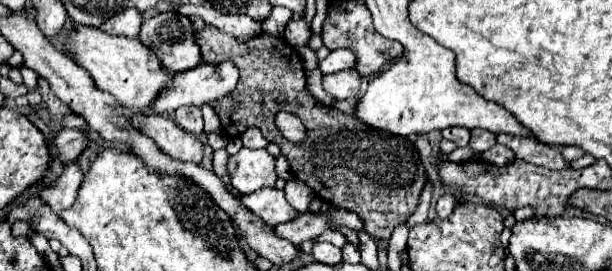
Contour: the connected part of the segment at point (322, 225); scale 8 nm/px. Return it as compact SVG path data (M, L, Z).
M322 203L322 211L318 215L302 213L296 221L276 225L274 233L294 245L300 245L308 239L318 237L318 233L328 231L332 225L344 225L354 231L364 229L364 225L362 225L360 217L356 217L356 213L348 213L346 209L336 209L328 203Z

